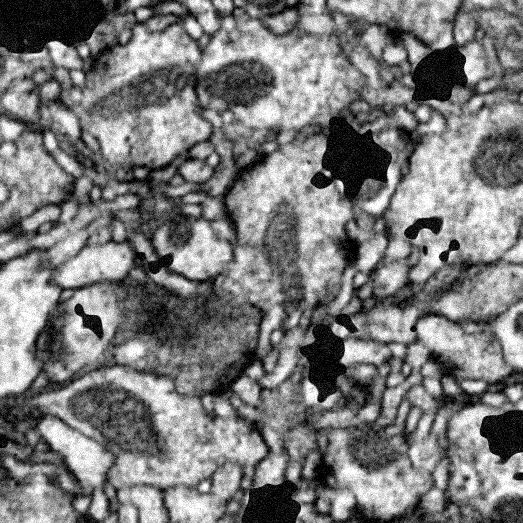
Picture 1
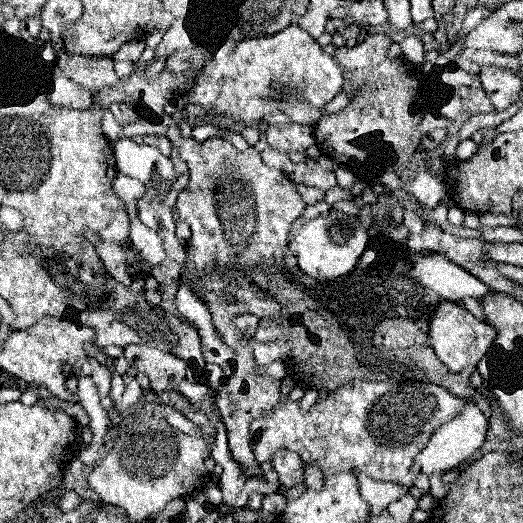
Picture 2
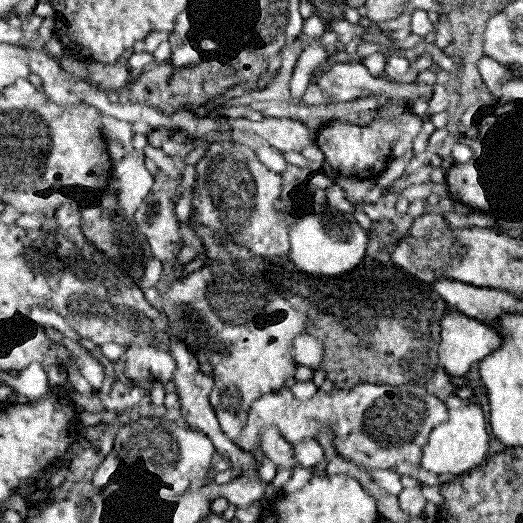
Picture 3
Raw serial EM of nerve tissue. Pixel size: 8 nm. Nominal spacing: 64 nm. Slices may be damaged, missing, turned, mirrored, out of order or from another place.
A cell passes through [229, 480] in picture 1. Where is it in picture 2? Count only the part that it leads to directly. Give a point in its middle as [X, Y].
[291, 472]

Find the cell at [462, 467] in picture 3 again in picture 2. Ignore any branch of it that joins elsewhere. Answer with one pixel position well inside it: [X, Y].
[452, 445]

